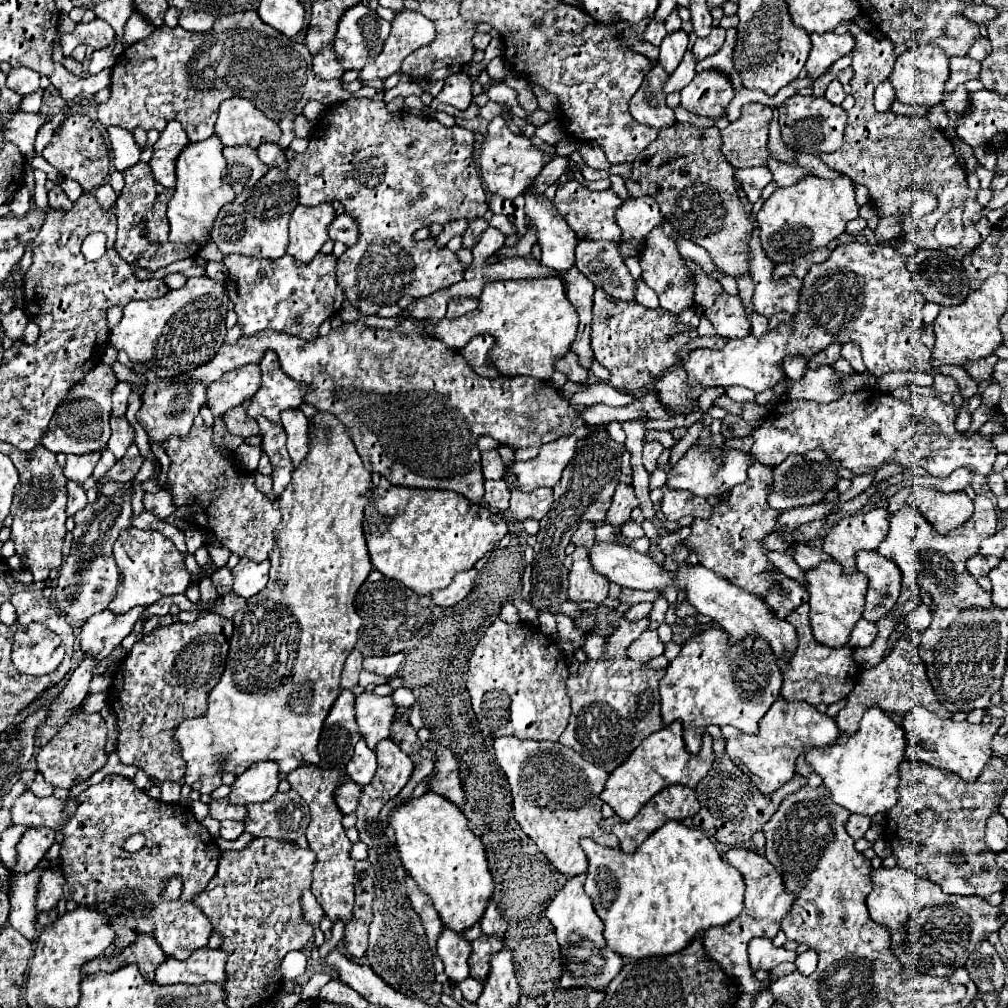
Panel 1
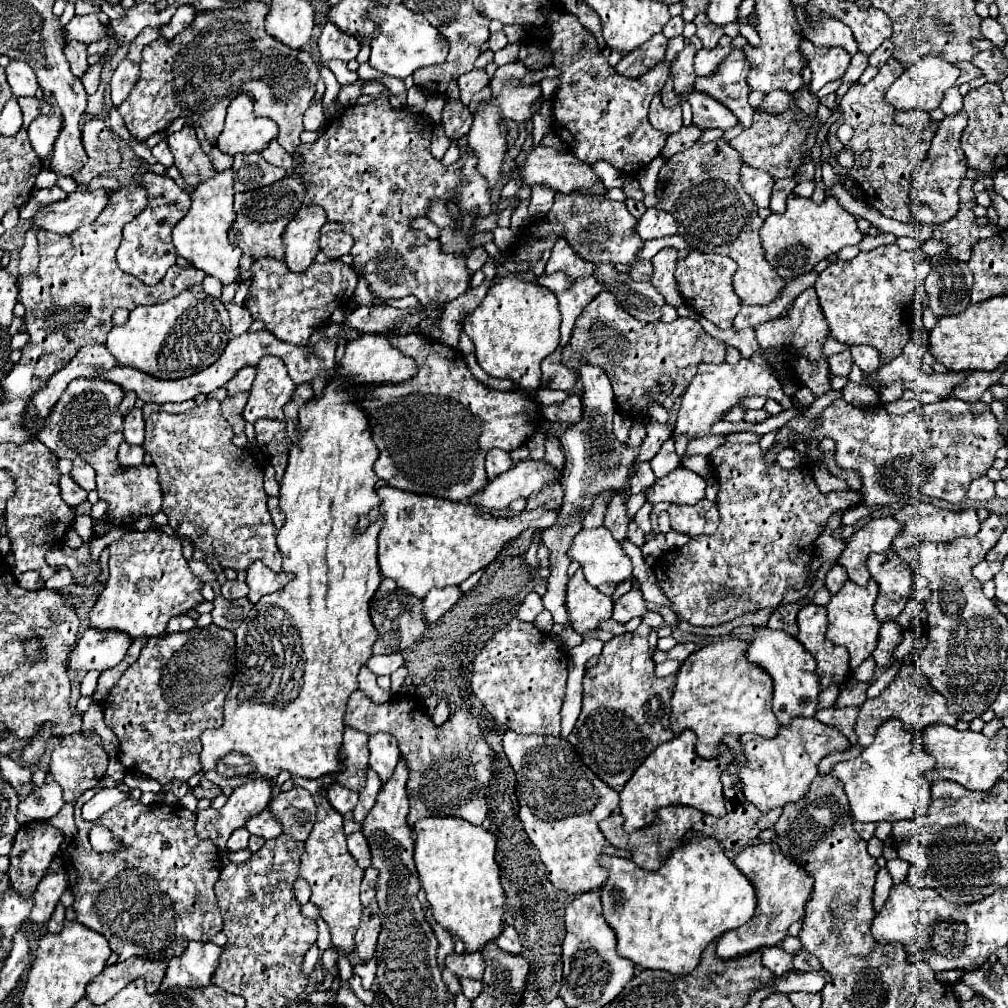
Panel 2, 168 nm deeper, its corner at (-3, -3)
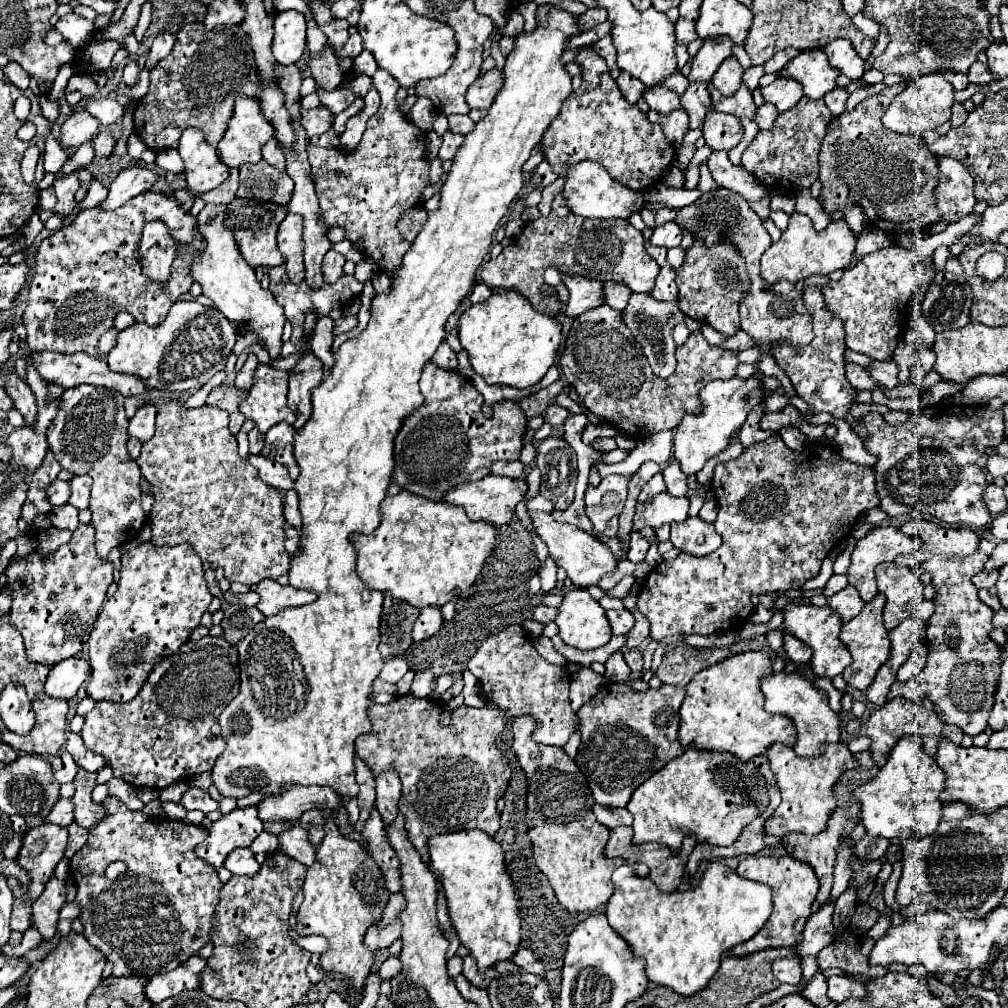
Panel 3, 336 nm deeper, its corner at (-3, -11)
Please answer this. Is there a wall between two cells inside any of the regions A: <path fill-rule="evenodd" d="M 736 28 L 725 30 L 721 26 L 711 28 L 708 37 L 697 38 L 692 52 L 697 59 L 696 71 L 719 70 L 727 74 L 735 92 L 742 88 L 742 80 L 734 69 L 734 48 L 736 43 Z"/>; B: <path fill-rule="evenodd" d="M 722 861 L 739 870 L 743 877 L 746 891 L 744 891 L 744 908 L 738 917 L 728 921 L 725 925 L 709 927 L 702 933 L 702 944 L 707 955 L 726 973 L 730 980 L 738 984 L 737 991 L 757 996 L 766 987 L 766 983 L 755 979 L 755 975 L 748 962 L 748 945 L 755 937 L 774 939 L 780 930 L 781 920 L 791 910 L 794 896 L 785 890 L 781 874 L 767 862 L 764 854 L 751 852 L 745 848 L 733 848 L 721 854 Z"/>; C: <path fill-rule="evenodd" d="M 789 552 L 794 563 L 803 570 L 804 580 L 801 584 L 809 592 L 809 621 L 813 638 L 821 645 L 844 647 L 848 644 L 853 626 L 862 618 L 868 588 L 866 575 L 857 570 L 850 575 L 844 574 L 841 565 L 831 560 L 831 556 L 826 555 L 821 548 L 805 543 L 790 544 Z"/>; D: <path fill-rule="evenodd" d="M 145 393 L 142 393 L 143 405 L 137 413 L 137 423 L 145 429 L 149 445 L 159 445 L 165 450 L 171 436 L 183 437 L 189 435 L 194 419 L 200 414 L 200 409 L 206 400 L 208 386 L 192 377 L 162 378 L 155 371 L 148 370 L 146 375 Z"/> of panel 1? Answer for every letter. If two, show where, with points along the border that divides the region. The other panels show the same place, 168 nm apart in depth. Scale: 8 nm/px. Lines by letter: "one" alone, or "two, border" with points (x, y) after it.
A: two, border (726, 30), (721, 46), (714, 53), (709, 54), (698, 62)
B: one
C: two, border (830, 560), (822, 560), (810, 569), (803, 571)
D: one

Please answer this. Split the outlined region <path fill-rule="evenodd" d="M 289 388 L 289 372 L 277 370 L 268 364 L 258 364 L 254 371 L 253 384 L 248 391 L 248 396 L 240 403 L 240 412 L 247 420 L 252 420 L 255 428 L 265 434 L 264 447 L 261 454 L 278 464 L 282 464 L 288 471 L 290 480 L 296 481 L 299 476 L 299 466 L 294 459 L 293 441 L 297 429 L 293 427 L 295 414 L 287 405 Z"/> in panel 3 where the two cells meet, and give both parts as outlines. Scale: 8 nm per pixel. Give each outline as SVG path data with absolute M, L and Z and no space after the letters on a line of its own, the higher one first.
M258 364L254 371L253 384L248 391L248 396L240 403L240 412L247 420L252 420L255 428L265 434L271 426L279 423L295 423L295 414L287 405L289 388L289 372L277 370L268 364Z
M288 423L271 426L265 432L265 442L261 454L278 464L282 464L288 471L290 480L296 481L299 476L299 466L294 459L293 441L297 429Z

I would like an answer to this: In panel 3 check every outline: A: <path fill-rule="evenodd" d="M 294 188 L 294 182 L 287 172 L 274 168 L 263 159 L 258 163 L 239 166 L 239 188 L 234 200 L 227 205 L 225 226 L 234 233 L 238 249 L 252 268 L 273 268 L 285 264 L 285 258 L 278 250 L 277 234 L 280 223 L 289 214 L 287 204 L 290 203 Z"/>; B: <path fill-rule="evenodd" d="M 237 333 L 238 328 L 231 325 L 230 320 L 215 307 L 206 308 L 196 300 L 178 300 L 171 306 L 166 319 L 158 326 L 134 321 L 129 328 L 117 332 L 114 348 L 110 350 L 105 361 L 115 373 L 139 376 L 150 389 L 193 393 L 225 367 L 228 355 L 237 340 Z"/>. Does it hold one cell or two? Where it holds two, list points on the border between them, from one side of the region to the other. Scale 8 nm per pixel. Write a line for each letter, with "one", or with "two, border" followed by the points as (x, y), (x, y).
A: two, border (235, 197), (262, 199), (286, 205)
B: one

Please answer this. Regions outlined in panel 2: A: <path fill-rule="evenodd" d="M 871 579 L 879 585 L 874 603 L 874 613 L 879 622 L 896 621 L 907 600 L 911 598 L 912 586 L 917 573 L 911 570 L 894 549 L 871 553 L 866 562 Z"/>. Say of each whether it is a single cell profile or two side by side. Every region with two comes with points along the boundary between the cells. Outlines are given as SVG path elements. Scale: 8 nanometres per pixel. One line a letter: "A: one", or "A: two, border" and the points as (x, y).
A: one

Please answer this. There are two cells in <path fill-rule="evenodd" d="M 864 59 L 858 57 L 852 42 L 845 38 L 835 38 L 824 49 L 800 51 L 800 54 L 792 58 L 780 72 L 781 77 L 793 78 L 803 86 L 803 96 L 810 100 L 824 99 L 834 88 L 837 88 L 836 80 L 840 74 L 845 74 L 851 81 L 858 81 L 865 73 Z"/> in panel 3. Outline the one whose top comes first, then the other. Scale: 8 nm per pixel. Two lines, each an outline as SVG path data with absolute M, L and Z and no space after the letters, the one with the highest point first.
M835 38L824 46L830 65L845 74L851 81L858 81L865 73L864 59L858 57L852 42L845 38Z
M821 48L800 51L780 72L781 77L800 82L803 96L810 100L824 99L828 92L837 88L836 80L841 74L830 65L824 49Z

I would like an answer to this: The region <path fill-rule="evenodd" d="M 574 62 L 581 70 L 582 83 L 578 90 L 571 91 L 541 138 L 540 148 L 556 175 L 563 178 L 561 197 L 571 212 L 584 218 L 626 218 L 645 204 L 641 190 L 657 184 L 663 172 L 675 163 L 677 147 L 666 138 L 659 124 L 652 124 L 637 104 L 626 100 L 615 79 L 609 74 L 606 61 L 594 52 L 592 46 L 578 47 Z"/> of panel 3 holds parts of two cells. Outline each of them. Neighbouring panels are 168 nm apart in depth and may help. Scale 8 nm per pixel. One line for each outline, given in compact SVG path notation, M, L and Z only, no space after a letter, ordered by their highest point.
M592 46L578 47L574 62L577 62L580 67L582 86L568 95L558 116L544 132L540 143L545 159L550 163L554 173L561 177L571 164L590 160L601 164L611 178L632 190L641 191L657 184L666 168L675 163L678 148L666 138L659 124L650 123L647 114L640 110L637 104L629 102L622 96L615 79L609 74L606 61L594 52Z
M584 160L571 164L566 172L561 176L563 178L563 189L561 197L571 212L584 218L610 219L626 218L640 210L645 204L641 191L627 188L610 177L606 169L601 164Z

